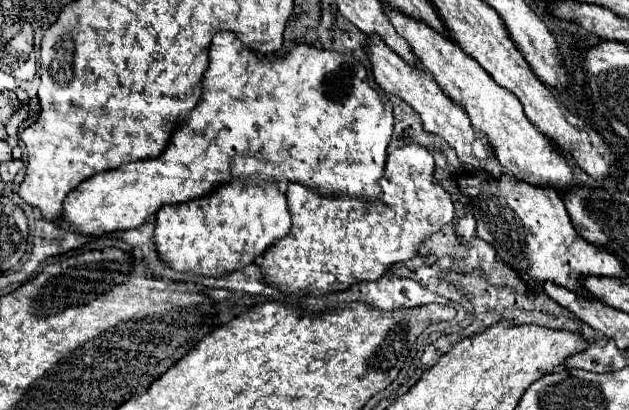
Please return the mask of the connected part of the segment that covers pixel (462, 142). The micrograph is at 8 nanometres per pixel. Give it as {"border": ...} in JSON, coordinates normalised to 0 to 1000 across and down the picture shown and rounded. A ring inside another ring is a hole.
{"border":[[[590,88],[587,93],[587,141],[590,141],[590,156],[593,156],[593,190],[596,200],[615,224],[615,229],[628,229],[634,239],[641,239],[672,293],[672,312],[679,322],[688,322],[695,332],[701,332],[717,361],[723,361],[730,390],[755,415],[768,415],[768,420],[777,420],[781,429],[797,429],[800,415],[797,415],[797,400],[793,390],[787,385],[787,366],[781,361],[777,341],[771,337],[768,322],[758,322],[746,288],[742,288],[742,273],[736,259],[730,259],[723,244],[717,244],[698,210],[695,200],[688,195],[685,180],[679,180],[676,171],[663,166],[663,161],[650,161],[641,151],[638,137],[631,137],[603,88]]]}

